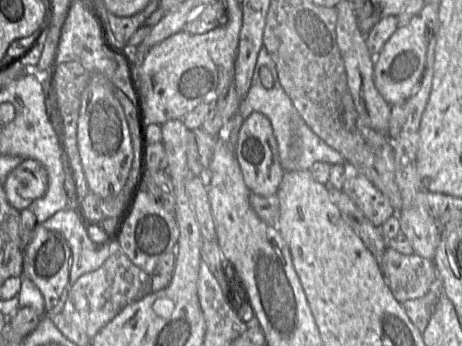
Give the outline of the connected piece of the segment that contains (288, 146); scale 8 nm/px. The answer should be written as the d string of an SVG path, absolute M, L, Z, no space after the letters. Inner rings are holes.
M262 46L259 52L250 88L246 97L240 102L238 112L243 120L253 112L259 112L269 119L277 141L280 164L284 171L309 170L315 162L326 162L330 165L345 163L343 156L314 134L299 115L291 99L281 86L276 65L265 46ZM262 67L267 67L271 71L274 79L274 86L271 89L267 89L262 85L260 79L260 69Z

